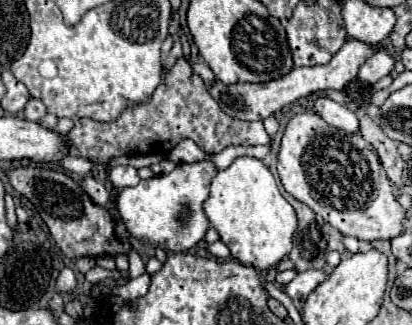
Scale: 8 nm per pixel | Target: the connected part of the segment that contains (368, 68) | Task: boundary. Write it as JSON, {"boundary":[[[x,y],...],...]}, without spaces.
{"boundary":[[[377,52],[375,56],[371,56],[371,60],[367,60],[363,64],[363,68],[359,68],[359,78],[367,80],[367,82],[377,82],[383,76],[391,74],[395,68],[395,58],[389,52]]]}

